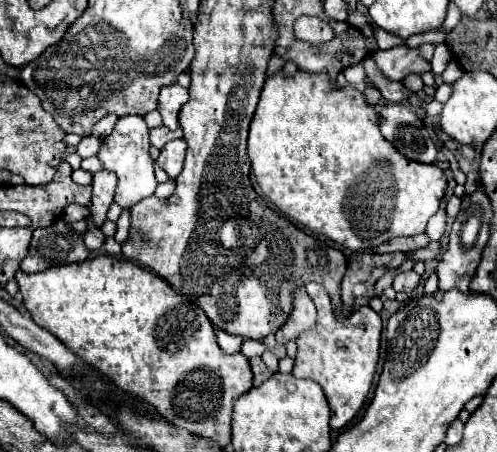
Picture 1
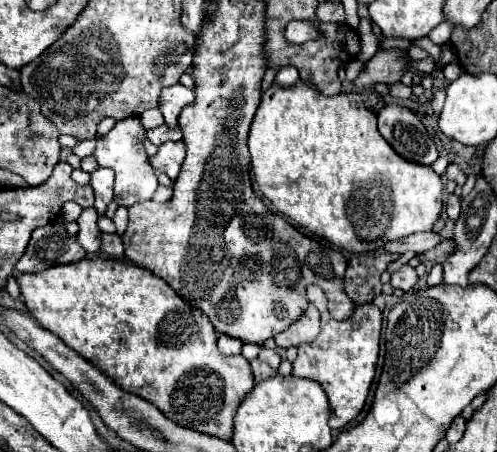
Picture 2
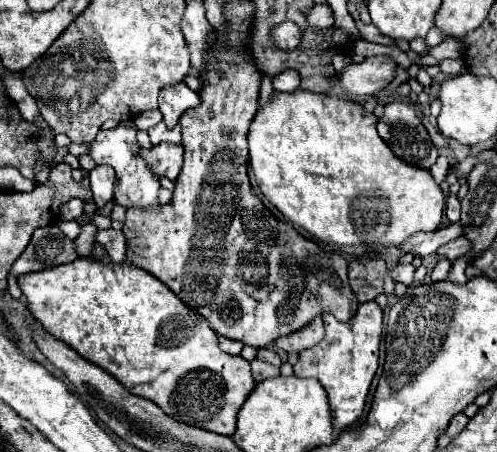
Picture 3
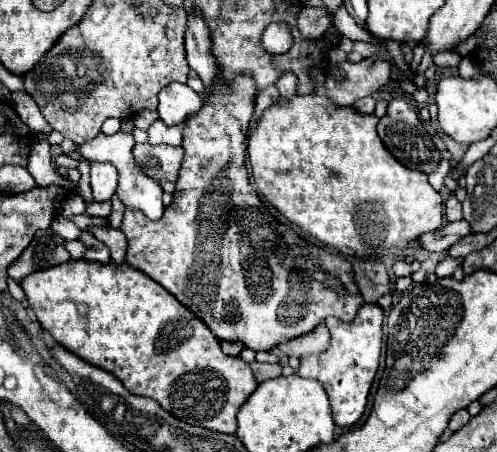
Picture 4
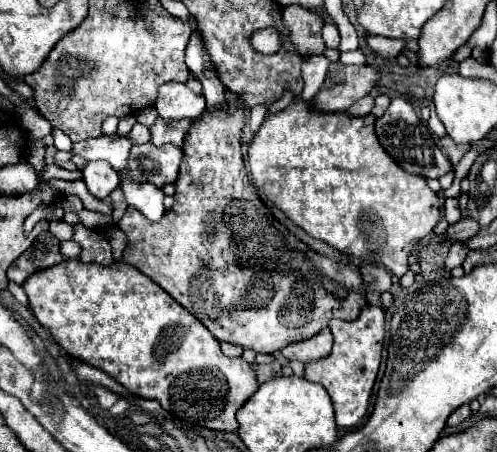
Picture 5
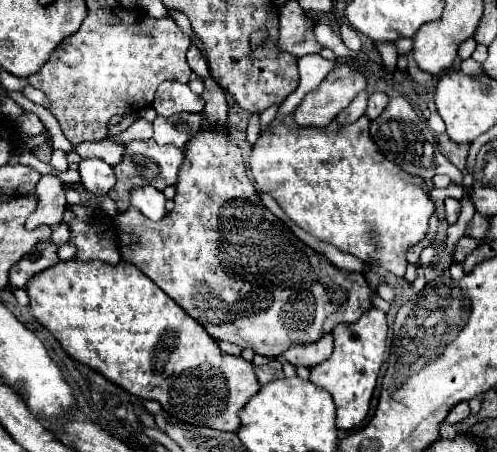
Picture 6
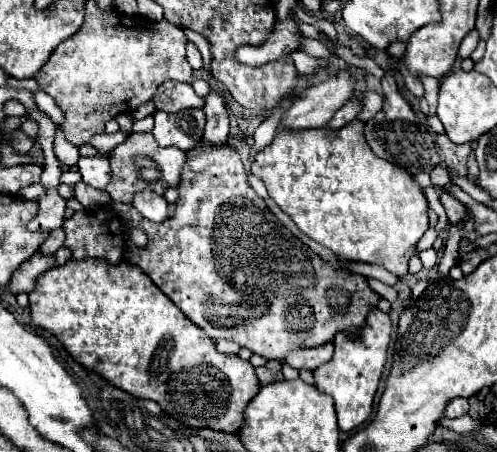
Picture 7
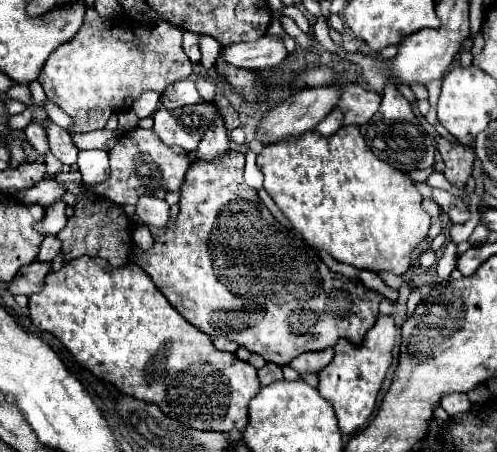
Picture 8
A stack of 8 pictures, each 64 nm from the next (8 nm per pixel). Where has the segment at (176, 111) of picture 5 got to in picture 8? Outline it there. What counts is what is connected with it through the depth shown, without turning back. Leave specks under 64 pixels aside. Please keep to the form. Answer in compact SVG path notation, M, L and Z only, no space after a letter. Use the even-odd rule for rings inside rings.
M184 80L184 82L176 82L176 84L170 84L168 88L164 88L164 92L160 94L160 102L166 110L174 110L174 108L182 108L188 104L202 104L204 100L198 94L194 82Z

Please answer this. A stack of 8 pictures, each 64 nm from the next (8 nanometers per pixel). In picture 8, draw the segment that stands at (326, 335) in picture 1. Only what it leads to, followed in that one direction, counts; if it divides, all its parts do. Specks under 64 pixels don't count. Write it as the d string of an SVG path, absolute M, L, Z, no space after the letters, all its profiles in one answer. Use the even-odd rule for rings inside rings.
M378 316L380 318L374 322L374 326L368 330L368 334L358 346L350 344L348 340L338 340L334 346L336 354L332 362L318 374L318 392L322 398L332 402L342 434L354 434L368 422L376 406L376 394L392 362L396 324L390 316Z

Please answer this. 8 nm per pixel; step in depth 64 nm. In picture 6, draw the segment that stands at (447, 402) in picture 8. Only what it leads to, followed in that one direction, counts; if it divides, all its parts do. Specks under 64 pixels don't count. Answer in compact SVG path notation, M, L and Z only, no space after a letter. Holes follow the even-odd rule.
M460 402L460 404L456 404L456 406L452 408L452 412L448 414L446 422L448 422L448 424L458 424L458 422L462 422L462 420L468 418L468 416L470 416L468 402Z

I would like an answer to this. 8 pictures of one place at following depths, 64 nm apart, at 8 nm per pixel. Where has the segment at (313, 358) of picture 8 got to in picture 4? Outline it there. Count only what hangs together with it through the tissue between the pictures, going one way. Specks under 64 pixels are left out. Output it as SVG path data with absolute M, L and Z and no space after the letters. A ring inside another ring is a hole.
M320 322L312 332L306 332L304 336L280 342L278 348L286 354L286 356L306 356L306 354L316 354L316 352L324 352L324 348L328 348L328 340L330 340L330 332L326 328L324 322Z

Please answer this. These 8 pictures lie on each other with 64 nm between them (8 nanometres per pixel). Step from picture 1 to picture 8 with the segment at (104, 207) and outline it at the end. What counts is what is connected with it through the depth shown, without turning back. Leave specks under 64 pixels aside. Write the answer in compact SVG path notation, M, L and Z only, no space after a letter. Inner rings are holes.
M84 150L84 152L80 152L78 154L78 168L80 168L84 184L90 184L90 186L102 184L110 174L108 152L104 152L104 150Z

